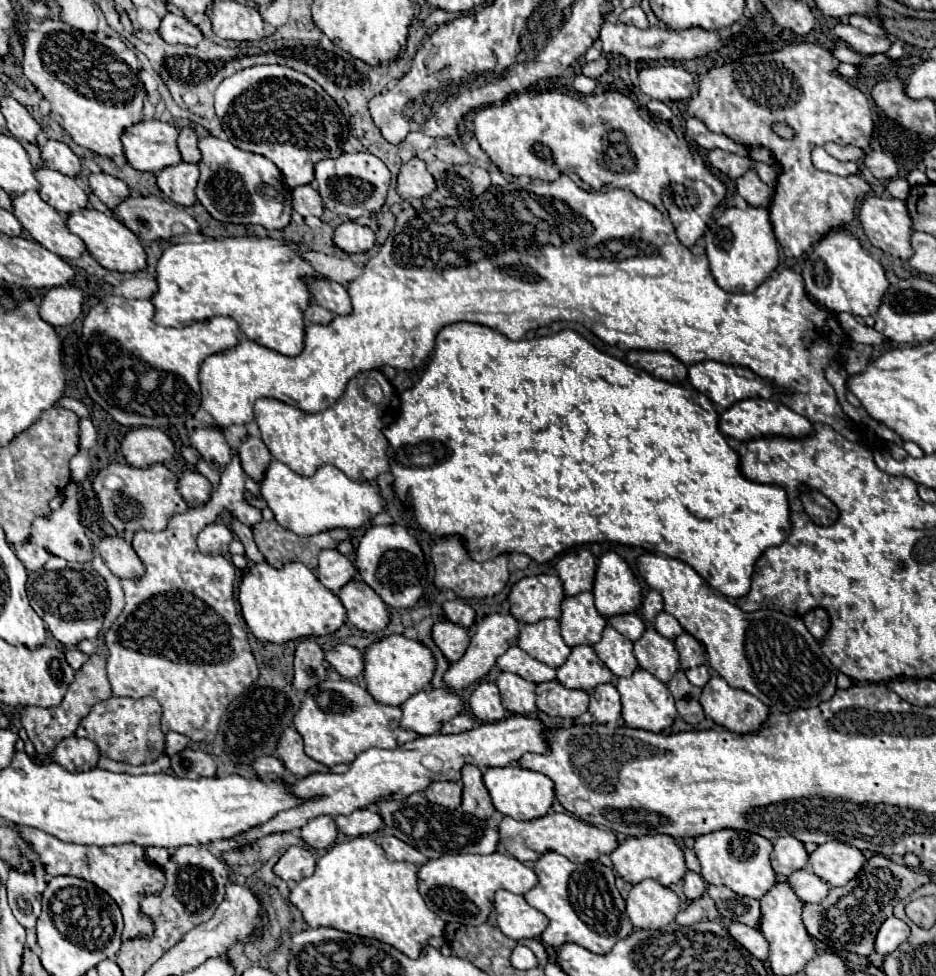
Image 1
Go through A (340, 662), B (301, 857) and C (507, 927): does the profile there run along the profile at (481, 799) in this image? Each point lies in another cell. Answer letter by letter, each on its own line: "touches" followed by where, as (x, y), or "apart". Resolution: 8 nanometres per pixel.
A: apart
B: apart
C: apart

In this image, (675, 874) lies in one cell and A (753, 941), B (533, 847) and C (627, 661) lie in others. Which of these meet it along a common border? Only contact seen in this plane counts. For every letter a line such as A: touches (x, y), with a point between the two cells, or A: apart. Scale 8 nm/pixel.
A: apart
B: touches (615, 847)
C: apart

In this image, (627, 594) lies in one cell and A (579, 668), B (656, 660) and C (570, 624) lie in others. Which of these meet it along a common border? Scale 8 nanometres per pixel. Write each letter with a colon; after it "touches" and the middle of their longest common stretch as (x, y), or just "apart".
A: apart
B: apart
C: touches (595, 605)

